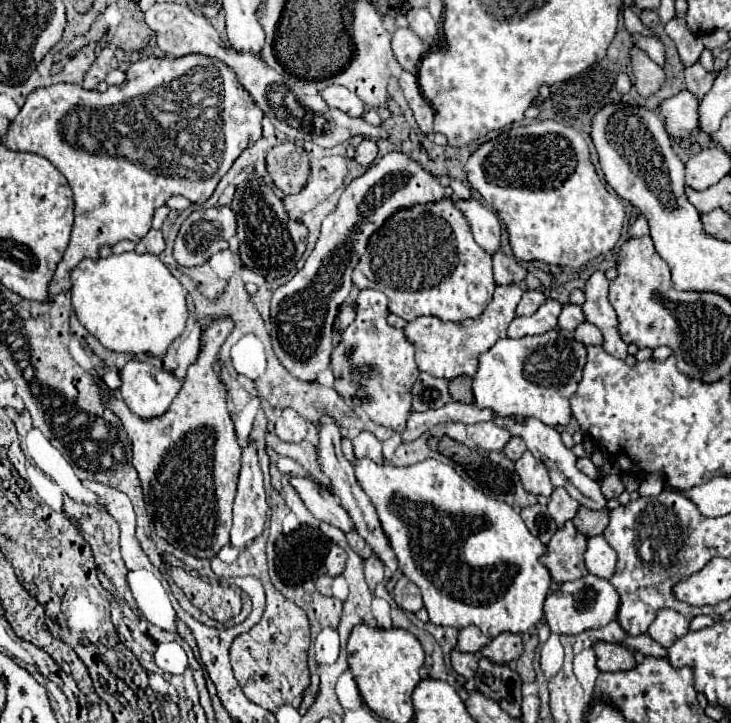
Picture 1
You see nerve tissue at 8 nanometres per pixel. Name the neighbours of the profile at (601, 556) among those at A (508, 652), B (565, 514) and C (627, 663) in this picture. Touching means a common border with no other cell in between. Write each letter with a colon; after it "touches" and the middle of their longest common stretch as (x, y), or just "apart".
A: apart
B: apart
C: apart

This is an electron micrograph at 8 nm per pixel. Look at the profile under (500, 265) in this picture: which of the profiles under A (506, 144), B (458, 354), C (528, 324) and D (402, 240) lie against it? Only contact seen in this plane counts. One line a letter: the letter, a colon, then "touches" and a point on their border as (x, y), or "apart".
A: touches (518, 260)
B: touches (507, 284)
C: apart
D: touches (492, 271)

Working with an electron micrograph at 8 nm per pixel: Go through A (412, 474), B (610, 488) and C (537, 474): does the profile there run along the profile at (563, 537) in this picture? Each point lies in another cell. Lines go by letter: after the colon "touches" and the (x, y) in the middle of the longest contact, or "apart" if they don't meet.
A: touches (544, 564)
B: apart
C: apart

